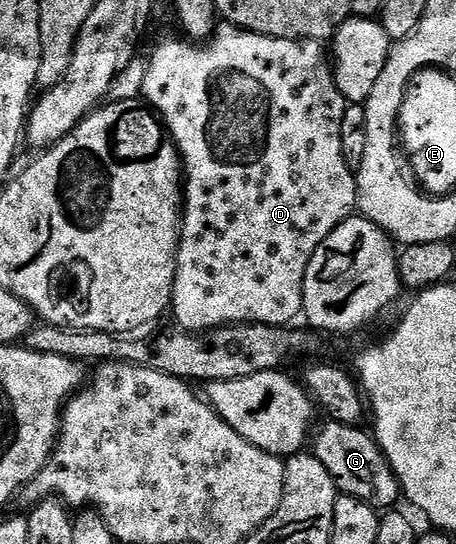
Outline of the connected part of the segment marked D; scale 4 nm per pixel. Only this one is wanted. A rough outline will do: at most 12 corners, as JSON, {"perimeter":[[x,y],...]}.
{"perimeter":[[317,39],[151,51],[174,322],[285,327],[356,214]]}

